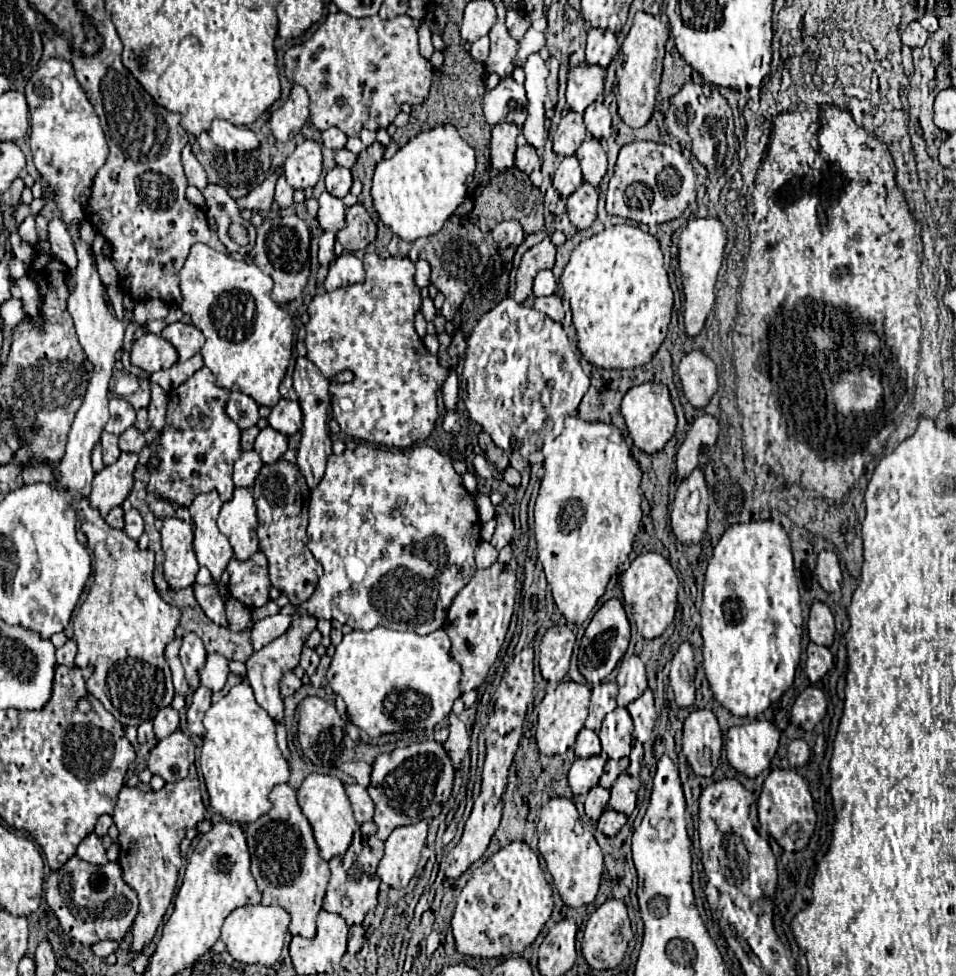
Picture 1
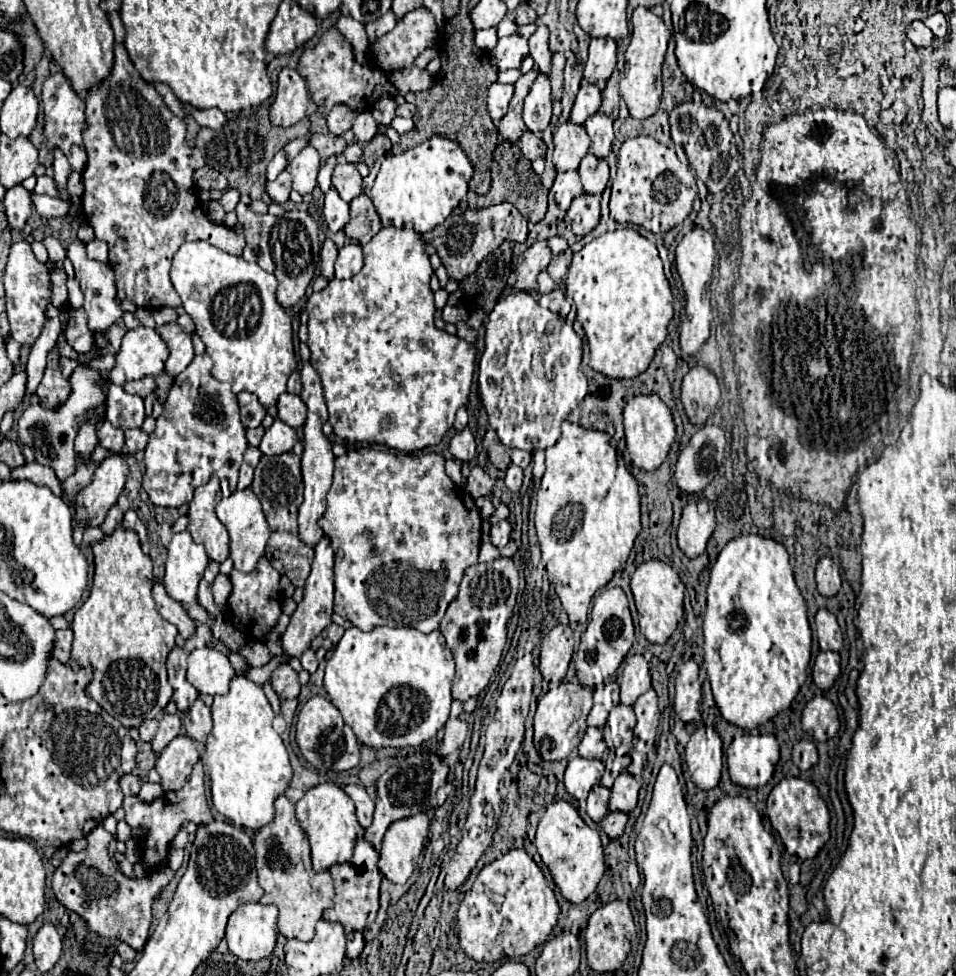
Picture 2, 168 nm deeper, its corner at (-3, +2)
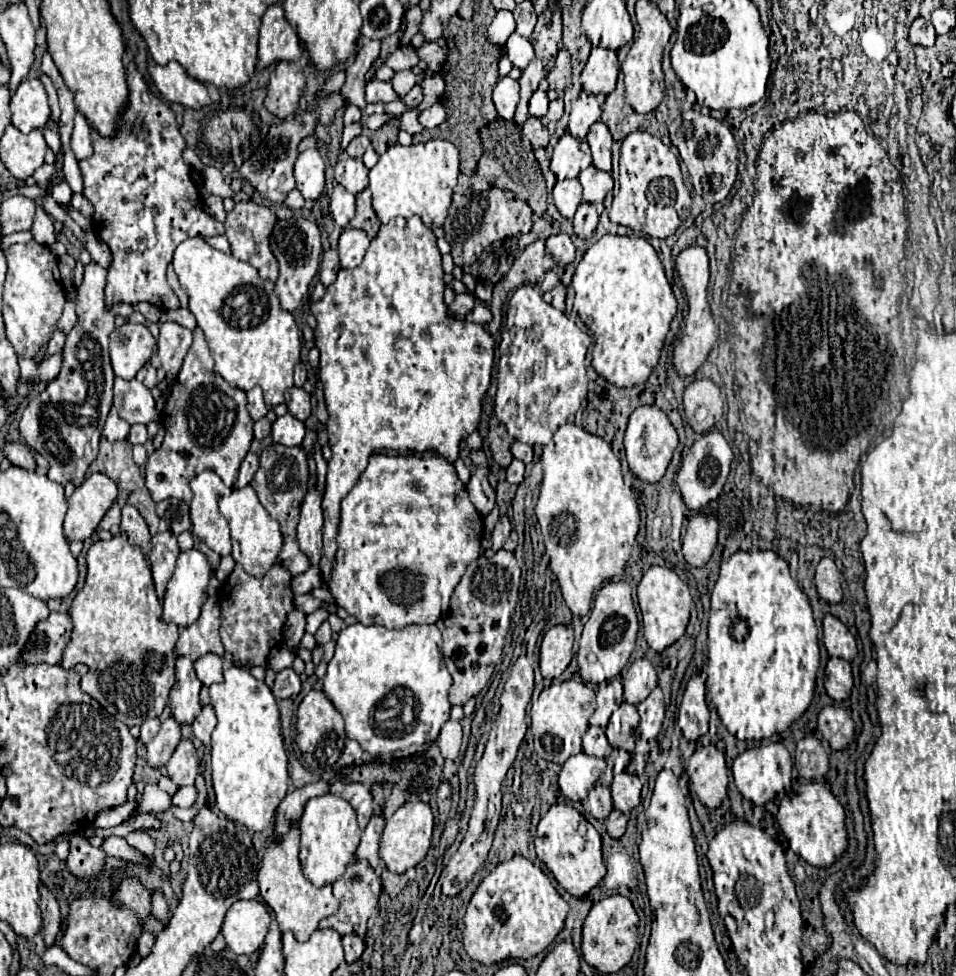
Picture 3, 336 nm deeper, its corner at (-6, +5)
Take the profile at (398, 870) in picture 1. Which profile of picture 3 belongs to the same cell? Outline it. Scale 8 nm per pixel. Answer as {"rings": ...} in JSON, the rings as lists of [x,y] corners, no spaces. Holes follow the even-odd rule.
{"rings":[[[405,802],[399,806],[385,822],[385,830],[379,842],[379,854],[387,866],[389,872],[393,874],[403,874],[405,870],[417,866],[425,856],[431,846],[431,832],[433,832],[433,812],[429,804],[425,802]]]}

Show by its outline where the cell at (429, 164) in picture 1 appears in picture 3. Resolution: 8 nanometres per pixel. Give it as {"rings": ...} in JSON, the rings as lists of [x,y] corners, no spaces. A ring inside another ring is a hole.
{"rings":[[[429,140],[427,144],[387,148],[379,162],[369,170],[369,190],[373,194],[373,210],[381,224],[395,216],[421,216],[427,228],[443,226],[451,204],[451,194],[459,176],[459,152],[451,142]]]}

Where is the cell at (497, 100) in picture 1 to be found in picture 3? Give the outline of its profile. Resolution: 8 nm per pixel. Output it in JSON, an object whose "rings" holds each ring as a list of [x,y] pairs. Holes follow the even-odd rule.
{"rings":[[[501,78],[497,86],[493,88],[493,102],[497,108],[497,114],[505,120],[513,120],[515,106],[519,102],[519,82],[513,78]]]}

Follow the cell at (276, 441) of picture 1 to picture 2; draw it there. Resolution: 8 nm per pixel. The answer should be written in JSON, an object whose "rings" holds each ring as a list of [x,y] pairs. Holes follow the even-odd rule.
{"rings":[[[276,419],[272,423],[272,427],[266,429],[262,443],[260,443],[260,451],[264,455],[282,455],[282,453],[292,451],[296,441],[298,441],[296,431],[292,427],[288,427],[286,423],[282,423],[280,419]]]}

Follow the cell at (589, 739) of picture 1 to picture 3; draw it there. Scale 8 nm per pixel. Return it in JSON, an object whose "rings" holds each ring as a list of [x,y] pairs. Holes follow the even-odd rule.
{"rings":[[[589,726],[589,730],[583,736],[583,752],[597,758],[607,758],[611,754],[611,746],[607,742],[605,730],[599,726]]]}

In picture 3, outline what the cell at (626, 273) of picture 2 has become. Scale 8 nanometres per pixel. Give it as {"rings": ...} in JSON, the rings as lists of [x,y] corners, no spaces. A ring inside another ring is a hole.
{"rings":[[[611,234],[603,236],[585,252],[583,260],[579,262],[573,274],[571,288],[573,284],[575,284],[575,308],[579,312],[579,318],[595,336],[595,348],[591,360],[595,372],[619,388],[631,388],[635,384],[645,382],[659,362],[661,348],[669,332],[669,324],[677,312],[677,300],[673,296],[671,284],[665,278],[665,270],[653,246],[641,236],[633,236],[633,238],[611,236]]]}

